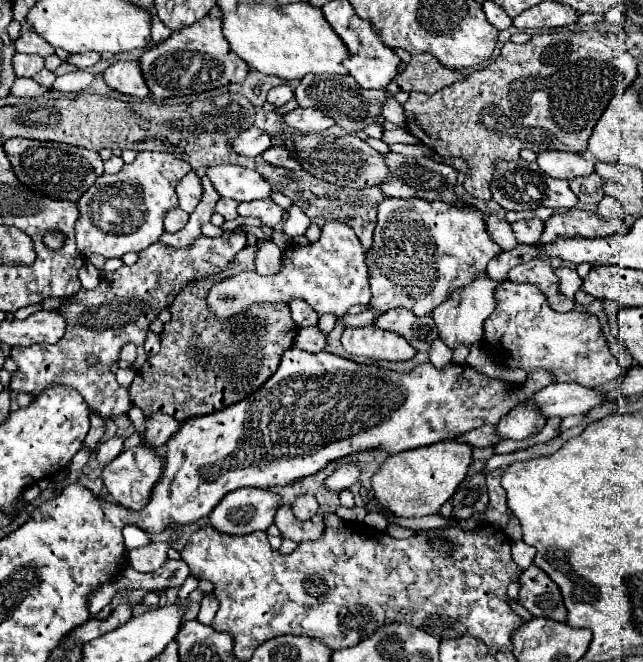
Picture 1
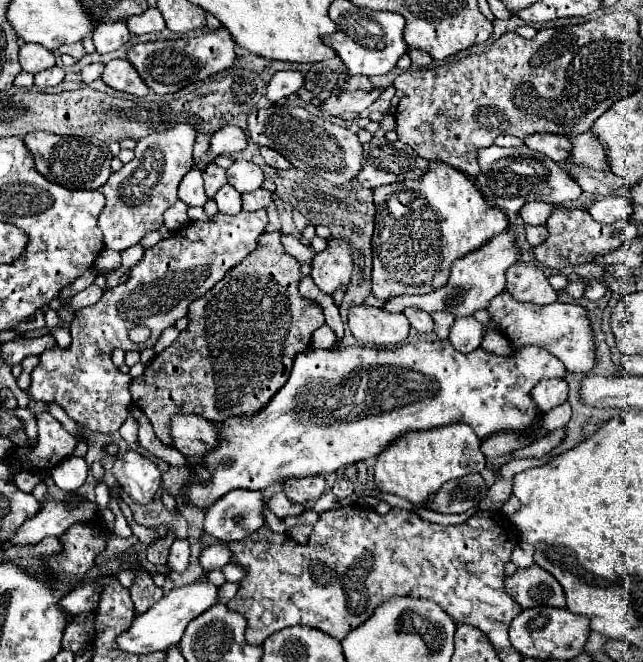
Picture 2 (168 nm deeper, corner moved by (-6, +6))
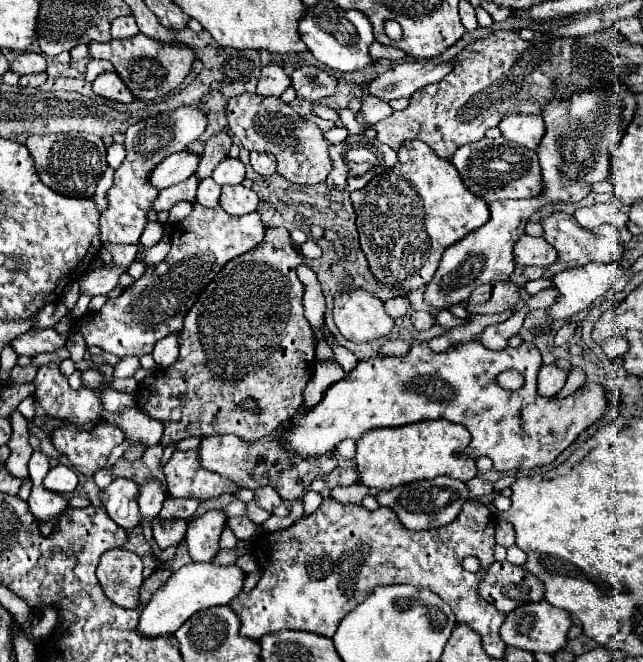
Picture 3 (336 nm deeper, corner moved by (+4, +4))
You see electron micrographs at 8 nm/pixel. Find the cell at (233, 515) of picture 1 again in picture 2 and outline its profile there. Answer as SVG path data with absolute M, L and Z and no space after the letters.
M234 490L218 498L204 518L204 532L220 542L238 542L264 526L262 492Z

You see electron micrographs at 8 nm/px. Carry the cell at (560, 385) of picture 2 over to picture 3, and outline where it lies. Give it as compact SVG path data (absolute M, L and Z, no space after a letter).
M542 366L538 374L538 394L544 398L554 398L562 390L566 378L568 374L558 366Z

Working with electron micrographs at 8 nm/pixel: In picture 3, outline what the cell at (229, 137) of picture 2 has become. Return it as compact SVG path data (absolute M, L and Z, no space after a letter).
M180 152L180 154L172 154L168 158L162 160L162 164L158 164L158 168L152 172L152 184L162 190L168 186L174 186L178 182L184 182L186 178L190 178L196 168L200 164L200 154L194 152Z

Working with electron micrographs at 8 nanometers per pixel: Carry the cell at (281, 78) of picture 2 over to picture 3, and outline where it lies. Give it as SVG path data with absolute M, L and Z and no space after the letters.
M264 66L256 86L258 96L280 96L290 86L290 76L282 66Z

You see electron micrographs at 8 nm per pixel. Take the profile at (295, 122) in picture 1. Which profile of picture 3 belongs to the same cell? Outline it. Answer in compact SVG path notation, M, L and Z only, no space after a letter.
M400 62L394 68L386 70L378 78L368 84L368 92L378 96L384 102L394 98L408 98L412 92L434 84L436 80L444 78L450 72L450 62L432 64L432 62Z

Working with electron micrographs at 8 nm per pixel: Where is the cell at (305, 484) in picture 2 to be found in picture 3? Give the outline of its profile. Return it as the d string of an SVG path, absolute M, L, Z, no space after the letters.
M202 436L198 446L198 460L204 470L218 472L232 480L238 488L250 488L258 490L262 486L272 486L280 492L282 500L294 502L298 500L304 490L316 480L318 476L330 474L338 462L334 456L324 456L320 460L296 460L296 456L288 456L288 452L280 452L276 448L278 438L266 436L264 440L256 442L244 442L238 436Z

